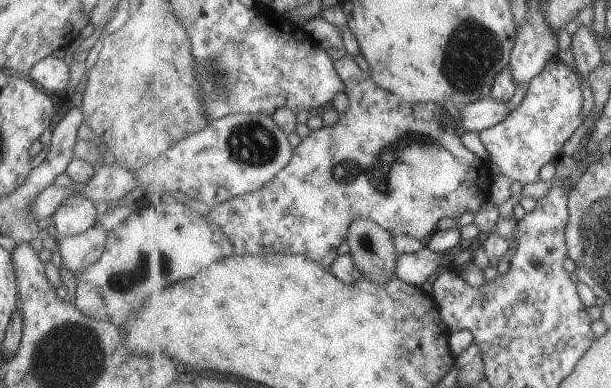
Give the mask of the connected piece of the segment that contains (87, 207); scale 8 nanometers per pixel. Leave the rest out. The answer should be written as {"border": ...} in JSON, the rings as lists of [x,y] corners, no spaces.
{"border":[[[76,193],[66,197],[54,211],[52,225],[57,237],[72,237],[95,225],[96,215],[92,201]]]}

